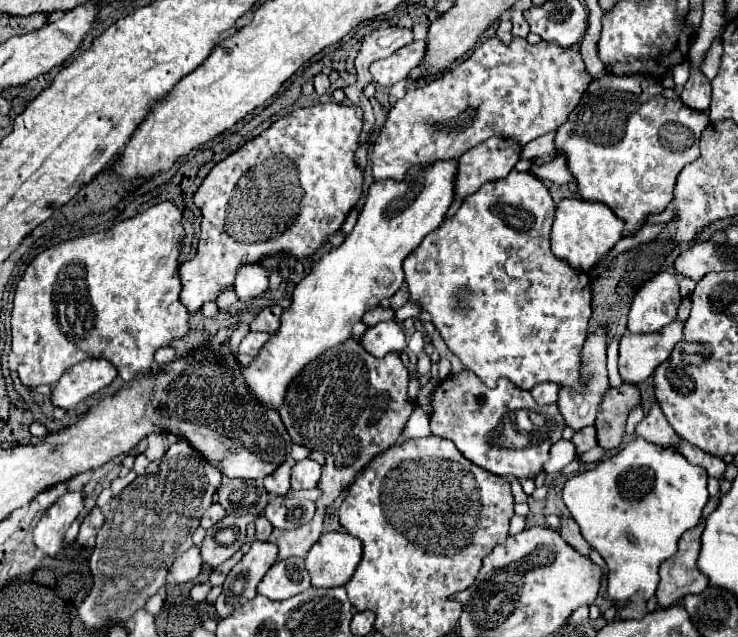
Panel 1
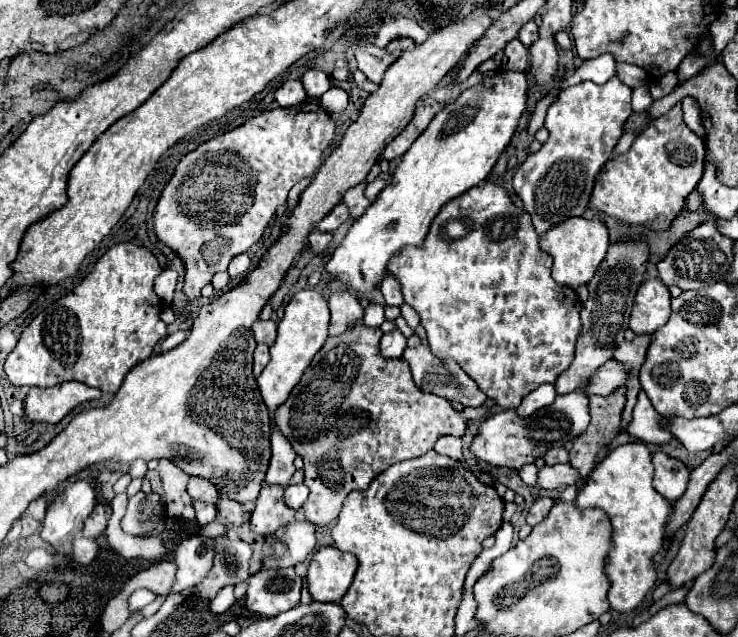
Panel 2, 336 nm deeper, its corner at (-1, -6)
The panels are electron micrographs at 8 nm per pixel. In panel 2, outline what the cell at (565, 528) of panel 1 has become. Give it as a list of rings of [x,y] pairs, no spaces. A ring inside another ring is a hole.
[[[540,497],[540,499],[530,507],[530,511],[528,511],[528,517],[526,517],[528,525],[534,527],[536,523],[540,523],[540,521],[550,513],[552,505],[554,505],[554,501],[552,501],[550,497]]]

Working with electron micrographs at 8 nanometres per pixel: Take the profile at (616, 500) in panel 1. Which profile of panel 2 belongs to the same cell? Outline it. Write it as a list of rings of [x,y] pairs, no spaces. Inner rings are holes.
[[[642,441],[626,443],[610,451],[576,493],[578,509],[596,507],[610,517],[614,549],[612,555],[608,555],[608,577],[612,579],[608,601],[616,611],[632,611],[654,587],[658,579],[654,557],[670,543],[668,521],[672,517],[672,501],[654,489],[652,473],[650,449]]]

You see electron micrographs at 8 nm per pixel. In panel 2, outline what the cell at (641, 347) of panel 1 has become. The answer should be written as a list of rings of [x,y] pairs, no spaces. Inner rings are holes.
[[[612,359],[604,367],[600,367],[598,371],[592,373],[592,383],[588,383],[586,393],[588,395],[596,393],[596,395],[602,395],[602,397],[608,397],[616,389],[626,387],[628,377],[630,377],[630,371],[626,371],[626,367],[620,361]]]

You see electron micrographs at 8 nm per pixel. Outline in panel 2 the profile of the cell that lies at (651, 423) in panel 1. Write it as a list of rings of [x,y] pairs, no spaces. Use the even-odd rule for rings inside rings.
[[[656,451],[654,457],[654,487],[666,499],[680,499],[686,491],[690,469],[680,461],[664,451]]]

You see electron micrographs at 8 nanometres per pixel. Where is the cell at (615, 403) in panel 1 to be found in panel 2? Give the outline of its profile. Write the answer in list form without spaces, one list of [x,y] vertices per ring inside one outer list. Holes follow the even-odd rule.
[[[624,389],[612,393],[610,397],[590,395],[592,421],[588,429],[574,439],[574,447],[570,449],[570,465],[576,467],[584,479],[592,473],[596,455],[620,435],[624,405],[626,405]]]

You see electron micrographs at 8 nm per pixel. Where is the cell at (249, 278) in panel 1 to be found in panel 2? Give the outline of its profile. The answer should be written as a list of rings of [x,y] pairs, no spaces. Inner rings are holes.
[[[242,253],[242,255],[234,257],[232,263],[230,263],[230,267],[228,267],[230,277],[242,277],[242,275],[246,275],[250,271],[250,263],[252,263],[252,259],[250,259],[248,253]]]

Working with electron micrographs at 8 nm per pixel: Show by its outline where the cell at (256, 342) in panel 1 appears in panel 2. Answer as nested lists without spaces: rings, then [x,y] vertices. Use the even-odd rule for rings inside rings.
[[[258,345],[256,351],[254,351],[254,375],[260,375],[262,369],[268,365],[268,361],[270,361],[268,347],[266,345]]]

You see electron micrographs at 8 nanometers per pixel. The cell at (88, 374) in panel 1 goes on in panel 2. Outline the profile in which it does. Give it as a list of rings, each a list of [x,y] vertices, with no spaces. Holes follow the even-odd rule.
[[[66,381],[46,389],[32,387],[24,401],[24,415],[28,421],[58,423],[76,405],[90,399],[100,399],[100,395],[100,389],[86,387],[80,381]]]

